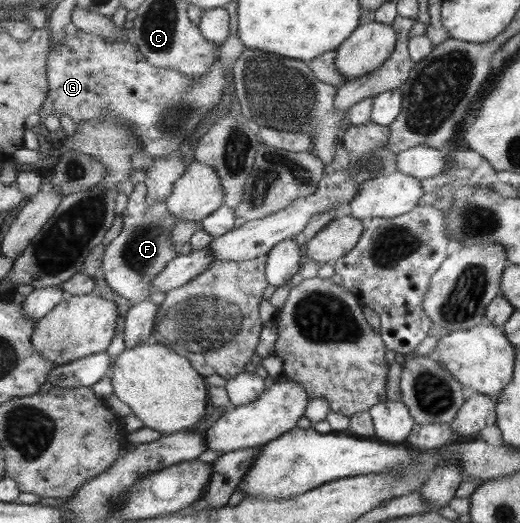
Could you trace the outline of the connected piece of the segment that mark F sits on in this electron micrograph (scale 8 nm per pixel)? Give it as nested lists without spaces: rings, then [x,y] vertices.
[[[145,183],[136,184],[121,215],[123,217],[122,231],[103,250],[100,265],[103,278],[116,296],[132,303],[149,299],[148,297],[154,293],[151,281],[155,275],[159,274],[171,259],[178,256],[175,245],[171,241],[171,231],[180,219],[167,209],[165,199],[147,203],[147,196]]]

